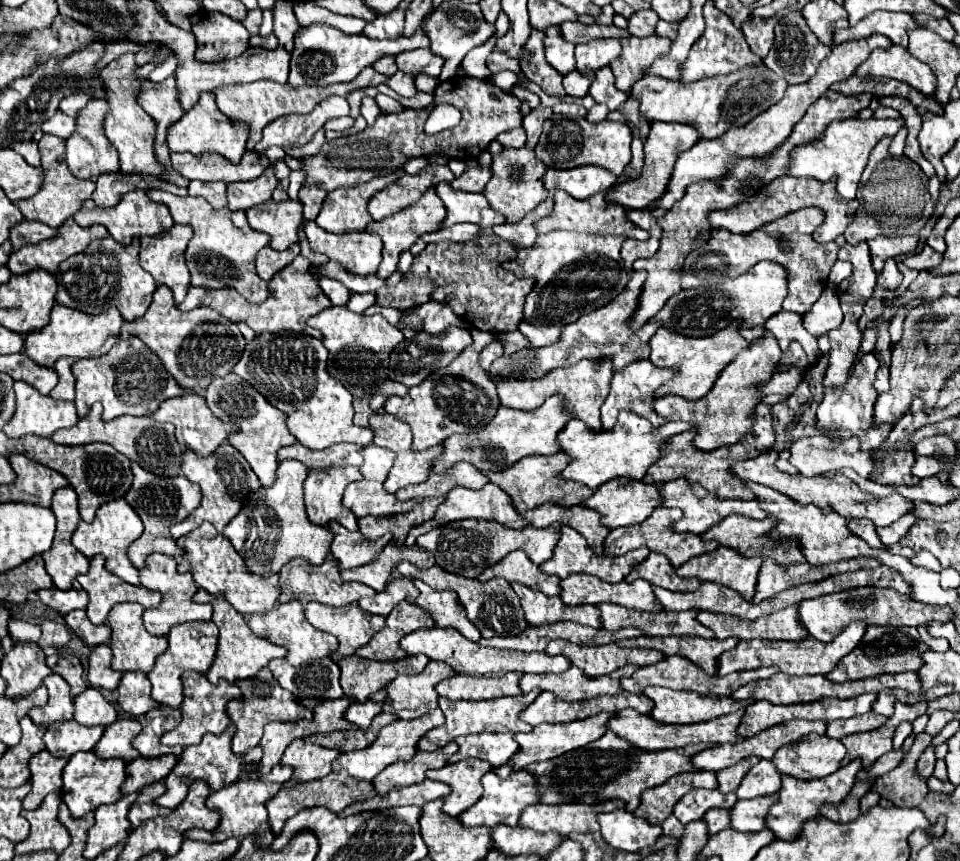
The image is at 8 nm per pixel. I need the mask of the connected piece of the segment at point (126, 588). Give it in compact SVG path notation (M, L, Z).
M94 556L90 560L90 570L76 580L90 596L86 614L92 624L104 624L112 606L120 602L138 602L144 608L156 608L160 604L160 594L116 578L116 574L104 568L104 558L100 556Z

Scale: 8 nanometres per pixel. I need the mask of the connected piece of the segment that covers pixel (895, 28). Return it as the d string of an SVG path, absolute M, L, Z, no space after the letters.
M876 10L876 14L868 14L868 18L860 20L856 26L852 28L844 28L844 30L836 30L836 34L832 34L832 46L838 46L846 40L862 40L868 38L872 34L884 34L886 38L890 38L892 44L898 46L908 46L908 30L918 28L914 18L906 12L886 12L886 10Z

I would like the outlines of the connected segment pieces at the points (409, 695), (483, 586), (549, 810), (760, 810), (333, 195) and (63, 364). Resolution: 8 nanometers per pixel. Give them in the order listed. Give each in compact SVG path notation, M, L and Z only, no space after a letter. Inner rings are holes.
M430 660L420 674L394 678L386 686L388 696L382 706L382 712L394 714L402 720L412 720L436 710L438 694L434 686L450 676L452 676L452 668L448 664Z
M400 562L396 566L396 570L402 576L408 576L412 580L422 580L424 584L432 586L432 588L444 588L444 590L454 590L458 594L458 600L462 602L468 620L472 620L472 624L480 630L482 638L492 638L492 636L516 636L520 632L524 632L528 628L528 622L524 622L524 612L520 610L520 600L516 598L516 592L512 590L512 586L508 582L504 582L502 578L492 578L488 582L478 582L478 580L470 580L464 576L456 576L456 574L448 574L444 570L440 570L438 566L420 570L416 566L412 566L410 562Z
M528 806L522 812L518 826L538 834L556 832L568 838L572 832L598 832L594 806Z
M778 794L760 796L752 800L738 800L732 808L732 822L730 826L742 832L758 832L766 828L766 816L772 804L778 802Z
M374 178L364 186L356 186L352 190L334 190L324 200L320 214L316 216L316 224L332 234L358 234L364 232L372 216L366 206L370 198L384 190L390 184L390 178Z
M60 358L54 370L58 372L58 384L52 388L50 396L54 400L74 400L74 376L72 376L72 358Z

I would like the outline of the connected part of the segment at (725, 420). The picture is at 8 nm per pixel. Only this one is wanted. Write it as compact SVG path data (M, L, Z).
M764 330L762 338L750 342L750 346L738 352L736 358L718 374L712 390L704 398L696 402L688 402L680 396L668 394L654 402L654 412L666 420L690 422L698 430L698 434L692 440L692 446L700 452L710 452L720 446L732 446L750 430L748 416L752 414L754 406L760 402L760 396L756 392L756 382L770 380L772 368L776 366L778 360L780 360L778 342L772 336L772 332Z

